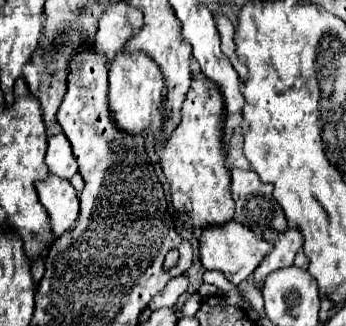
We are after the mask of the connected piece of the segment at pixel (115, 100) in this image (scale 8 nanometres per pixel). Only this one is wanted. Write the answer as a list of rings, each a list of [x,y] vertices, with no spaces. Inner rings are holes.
[[[119,53],[117,59],[111,61],[109,69],[109,91],[107,91],[107,101],[109,101],[109,111],[111,119],[127,135],[141,135],[147,127],[153,123],[155,111],[161,109],[163,103],[163,75],[153,63],[153,59],[145,53]]]

